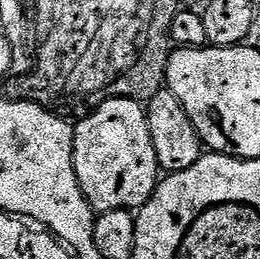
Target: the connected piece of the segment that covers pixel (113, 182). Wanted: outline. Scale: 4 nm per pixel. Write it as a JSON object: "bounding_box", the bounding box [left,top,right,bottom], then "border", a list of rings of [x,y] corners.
{"bounding_box":[69,97,156,214],"border":[[[108,97],[101,104],[78,126],[73,126],[69,144],[72,176],[91,210],[99,214],[110,213],[113,209],[130,211],[141,206],[154,192],[156,162],[150,137],[135,98]]]}

